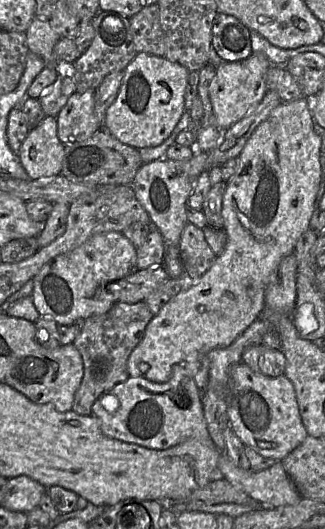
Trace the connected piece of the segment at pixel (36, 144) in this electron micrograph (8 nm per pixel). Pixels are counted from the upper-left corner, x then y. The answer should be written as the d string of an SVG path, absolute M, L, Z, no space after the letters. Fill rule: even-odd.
M55 117L45 118L30 129L18 152L18 158L30 179L60 175L64 144L57 135Z

